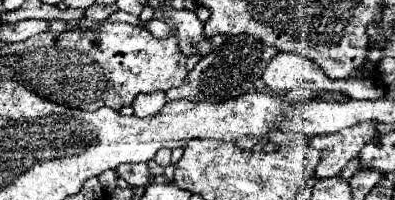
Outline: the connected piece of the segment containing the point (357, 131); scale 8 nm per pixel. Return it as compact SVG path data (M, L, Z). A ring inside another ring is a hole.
M365 122L359 126L353 126L351 130L343 130L331 136L315 136L311 140L311 146L315 146L321 152L321 160L317 166L319 178L329 178L341 172L341 168L353 160L361 148L377 136L377 130L373 128L373 122Z

